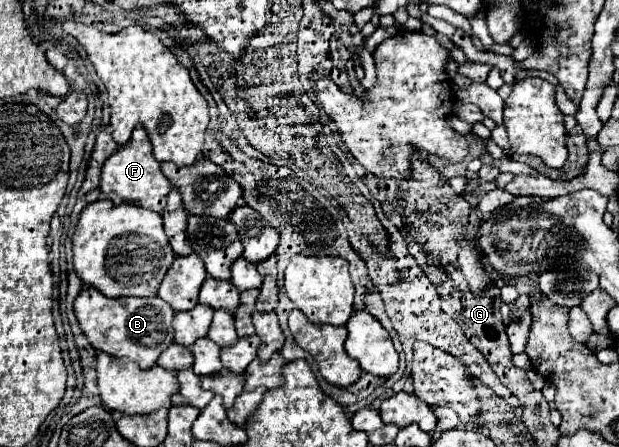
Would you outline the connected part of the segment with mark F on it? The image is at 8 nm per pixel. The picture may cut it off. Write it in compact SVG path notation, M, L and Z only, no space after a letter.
M136 125L130 141L126 145L122 145L118 149L118 153L110 155L104 161L102 173L100 173L100 191L104 193L104 197L108 197L116 203L132 203L132 205L146 207L146 209L152 209L156 213L162 213L162 209L166 205L166 195L168 195L170 189L172 189L172 185L162 175L160 163L152 157L150 139L148 139L144 127Z

